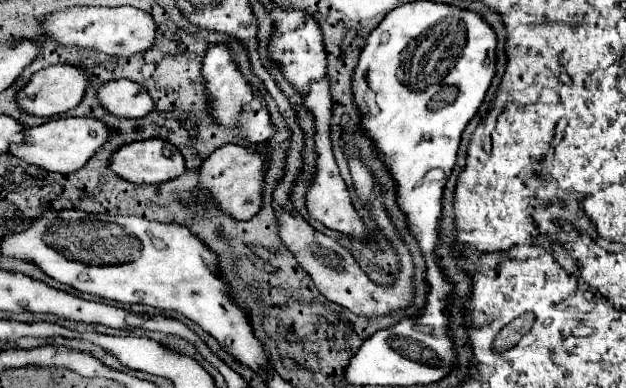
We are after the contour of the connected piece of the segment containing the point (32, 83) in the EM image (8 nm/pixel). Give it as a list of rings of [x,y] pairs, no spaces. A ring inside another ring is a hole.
[[[52,65],[52,67],[46,67],[46,69],[42,69],[42,71],[38,71],[30,77],[30,81],[16,93],[16,105],[20,107],[22,113],[36,115],[36,117],[62,115],[82,101],[86,85],[88,83],[86,83],[84,73],[78,71],[76,67],[72,67],[72,65]]]

